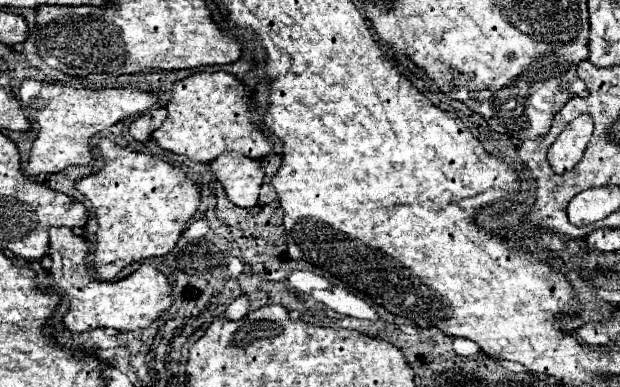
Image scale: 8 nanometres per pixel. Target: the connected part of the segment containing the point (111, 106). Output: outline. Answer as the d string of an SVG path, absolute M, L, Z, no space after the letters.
M22 80L20 102L26 114L38 122L40 130L30 148L26 164L28 176L54 174L72 164L90 164L90 136L128 118L136 116L156 104L156 98L136 88L72 88L60 84L48 84L38 80Z

